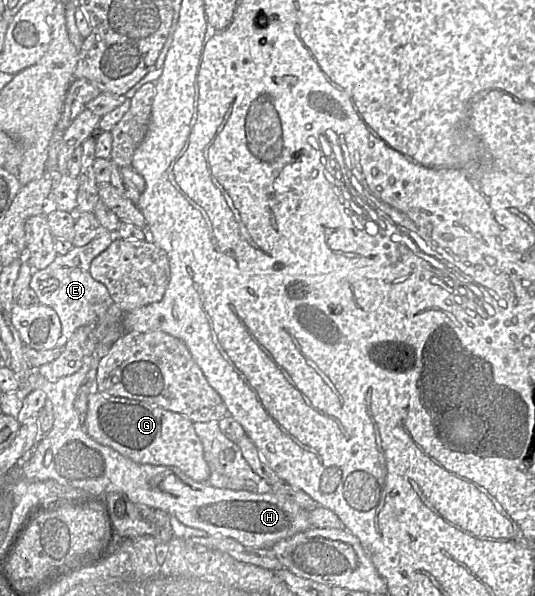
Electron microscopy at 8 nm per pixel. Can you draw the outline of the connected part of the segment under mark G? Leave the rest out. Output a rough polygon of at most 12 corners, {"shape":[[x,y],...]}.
{"shape":[[89,393],[85,430],[134,462],[207,483],[193,423],[157,404]]}

